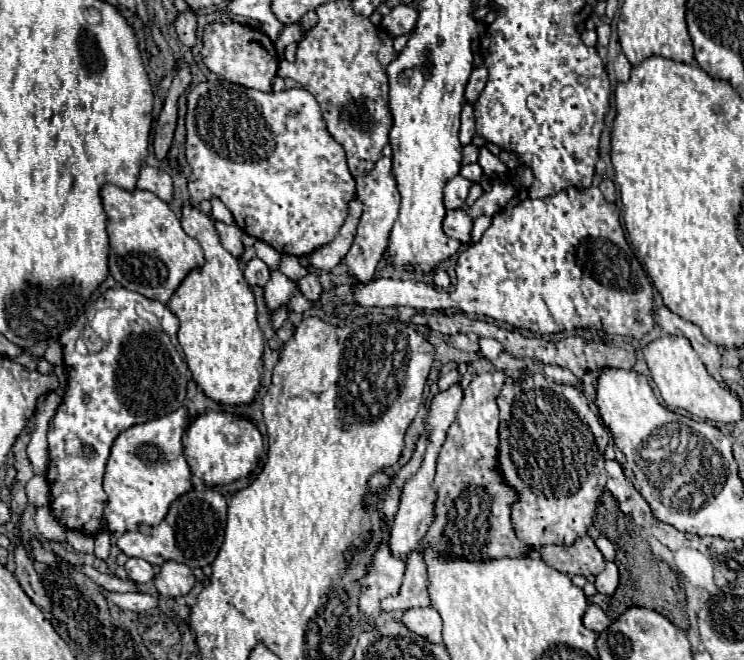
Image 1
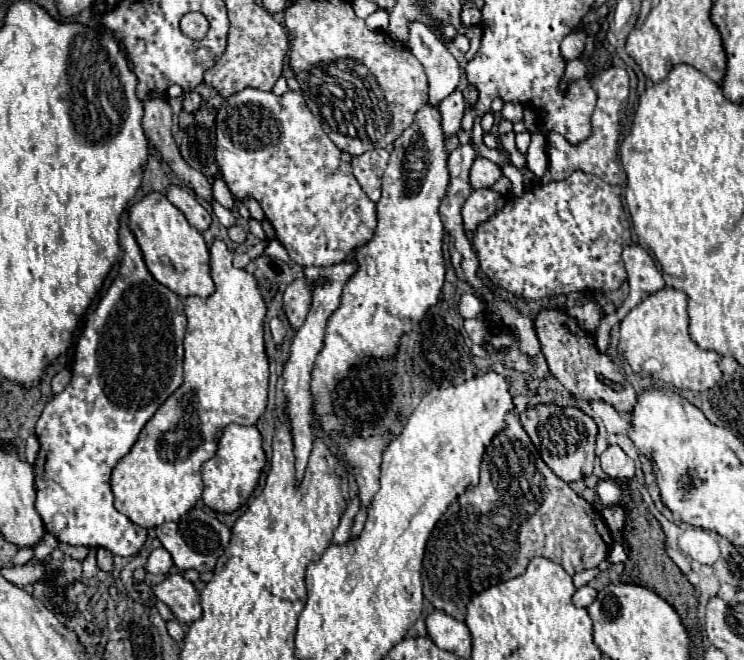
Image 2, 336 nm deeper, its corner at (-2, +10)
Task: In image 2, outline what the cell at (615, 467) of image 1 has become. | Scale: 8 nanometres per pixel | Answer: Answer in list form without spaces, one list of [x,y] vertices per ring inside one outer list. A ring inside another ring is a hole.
[[[609,446],[599,460],[603,472],[613,480],[629,480],[635,476],[635,462],[619,446]]]

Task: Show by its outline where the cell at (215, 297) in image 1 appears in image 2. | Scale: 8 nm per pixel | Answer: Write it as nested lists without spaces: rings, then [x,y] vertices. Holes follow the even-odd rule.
[[[215,240],[211,250],[211,276],[215,292],[209,298],[187,296],[183,300],[187,316],[185,332],[185,380],[183,384],[163,402],[155,416],[145,424],[137,444],[127,456],[123,456],[111,474],[111,490],[115,496],[115,508],[123,512],[131,522],[143,528],[157,528],[163,522],[179,520],[189,512],[203,492],[201,466],[217,452],[217,442],[227,424],[253,426],[267,408],[267,384],[269,384],[269,358],[265,352],[265,302],[257,288],[257,282],[249,272],[239,270],[231,264],[231,252],[223,240]]]

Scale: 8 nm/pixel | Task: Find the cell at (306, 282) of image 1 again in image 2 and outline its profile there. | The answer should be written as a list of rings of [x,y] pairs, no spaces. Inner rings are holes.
[[[305,278],[293,280],[283,292],[283,312],[295,330],[301,328],[311,306],[311,288]]]

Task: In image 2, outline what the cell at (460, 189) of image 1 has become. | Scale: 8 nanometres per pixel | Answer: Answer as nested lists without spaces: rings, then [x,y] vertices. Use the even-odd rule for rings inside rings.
[[[475,158],[471,166],[471,188],[491,188],[499,178],[501,178],[501,168],[487,160],[487,158]]]

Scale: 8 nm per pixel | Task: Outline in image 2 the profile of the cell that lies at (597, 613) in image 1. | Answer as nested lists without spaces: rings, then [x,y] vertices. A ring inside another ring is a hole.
[[[581,586],[581,588],[575,592],[575,596],[573,596],[573,604],[575,604],[575,606],[581,606],[581,608],[587,608],[587,606],[595,600],[595,596],[597,596],[597,590],[595,590],[595,588],[591,588],[591,586]]]

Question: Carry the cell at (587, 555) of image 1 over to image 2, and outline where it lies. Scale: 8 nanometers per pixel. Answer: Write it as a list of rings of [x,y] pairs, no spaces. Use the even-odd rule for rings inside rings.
[[[513,412],[507,414],[507,428],[499,432],[485,450],[479,486],[469,488],[457,502],[457,512],[455,506],[451,506],[447,514],[437,522],[427,542],[421,580],[425,598],[437,610],[461,622],[465,620],[465,608],[471,594],[481,594],[493,584],[521,576],[535,556],[543,556],[555,564],[561,564],[565,572],[573,576],[587,568],[599,566],[611,550],[611,532],[605,520],[589,502],[577,496],[567,482],[551,472]]]

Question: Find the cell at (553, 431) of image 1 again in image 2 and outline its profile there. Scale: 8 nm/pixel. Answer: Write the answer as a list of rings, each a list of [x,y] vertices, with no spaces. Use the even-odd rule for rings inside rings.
[[[535,406],[521,414],[521,424],[539,450],[543,462],[565,482],[583,480],[593,472],[595,462],[595,436],[597,424],[593,418],[583,414],[577,408],[559,408],[559,406]]]

